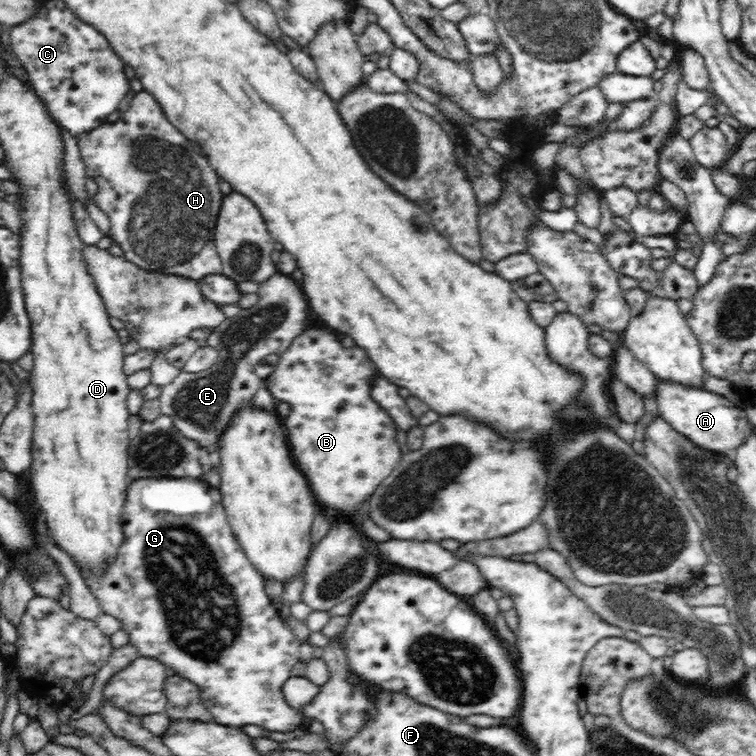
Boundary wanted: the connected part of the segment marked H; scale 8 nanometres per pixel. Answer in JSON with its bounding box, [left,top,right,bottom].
[77,92,222,281]

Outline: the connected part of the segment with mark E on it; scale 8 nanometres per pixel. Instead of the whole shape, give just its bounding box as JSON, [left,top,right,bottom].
[159,272,309,464]

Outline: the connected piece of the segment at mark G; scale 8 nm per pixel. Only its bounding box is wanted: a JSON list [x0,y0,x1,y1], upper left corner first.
[80,478,308,732]

